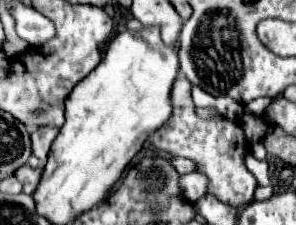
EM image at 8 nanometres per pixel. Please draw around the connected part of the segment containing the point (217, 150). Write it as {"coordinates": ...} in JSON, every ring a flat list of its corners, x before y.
{"coordinates":[[178,77,170,91,172,115,170,119,150,135,152,145,170,155,186,157,198,163,198,171,210,179,208,191,218,195,220,201,230,203,234,207,244,207,254,199,254,189,258,187,256,177,246,169,244,157,248,153,248,145,244,141,242,127,228,117,202,119,194,113,194,101,190,97,190,81,186,77]]}

